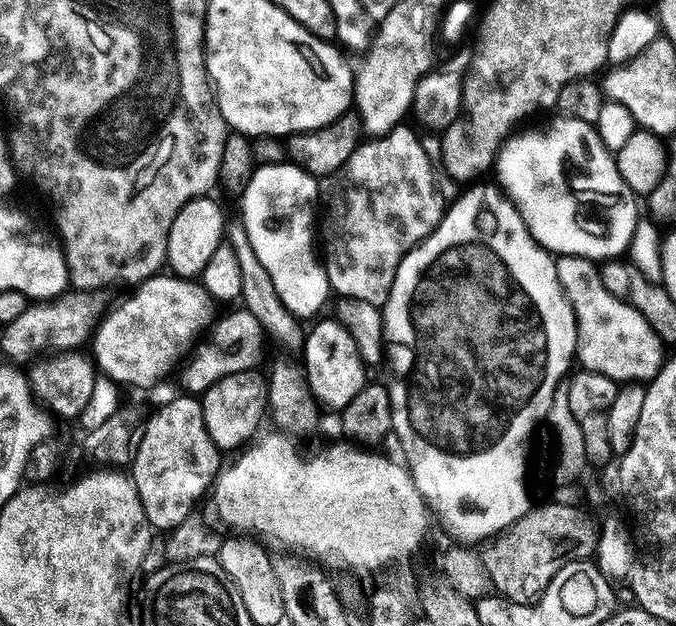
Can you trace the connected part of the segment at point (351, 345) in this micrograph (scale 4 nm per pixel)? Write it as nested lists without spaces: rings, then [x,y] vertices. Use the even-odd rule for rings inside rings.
[[[334,318],[320,320],[312,329],[310,327],[307,329],[302,349],[303,356],[302,372],[306,377],[308,389],[325,409],[344,409],[364,388],[365,362],[360,357],[354,338]]]

